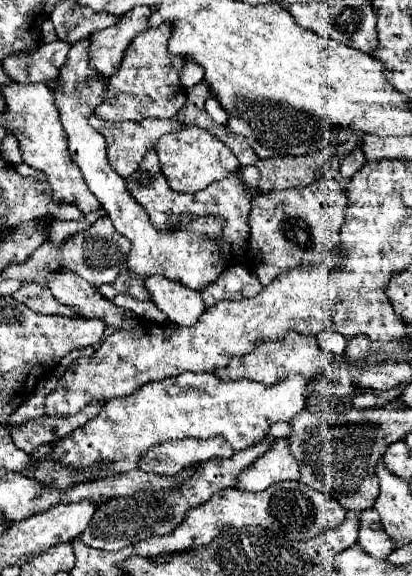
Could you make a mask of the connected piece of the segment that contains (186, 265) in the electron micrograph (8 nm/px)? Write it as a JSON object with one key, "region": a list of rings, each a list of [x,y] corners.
{"region":[[[90,39],[78,41],[72,45],[68,59],[64,67],[60,69],[58,77],[58,89],[54,89],[56,95],[56,107],[60,111],[60,119],[64,125],[64,131],[68,135],[70,155],[80,167],[90,191],[96,195],[100,205],[108,211],[108,217],[112,219],[118,233],[130,239],[132,249],[128,253],[128,269],[140,277],[150,275],[162,275],[170,281],[176,281],[184,287],[202,291],[206,285],[214,283],[218,275],[226,269],[226,261],[220,257],[220,237],[224,229],[224,217],[190,217],[182,215],[174,221],[172,231],[158,231],[146,211],[136,203],[134,197],[126,191],[126,181],[110,169],[110,163],[106,159],[106,147],[104,137],[98,133],[92,125],[88,125],[88,117],[94,113],[94,109],[104,101],[106,97],[106,77],[98,77],[98,73],[90,67]]]}

